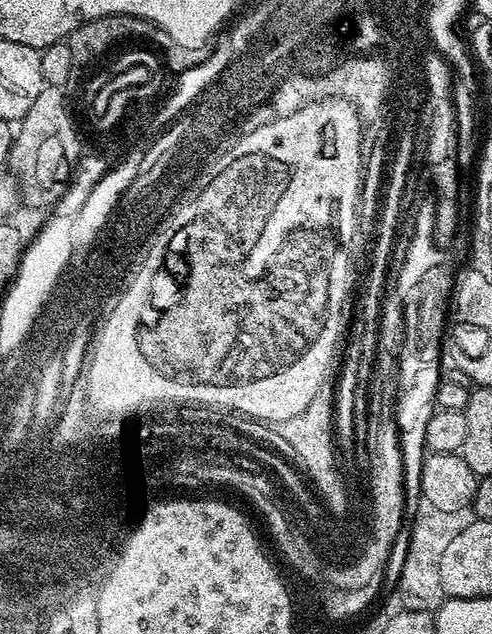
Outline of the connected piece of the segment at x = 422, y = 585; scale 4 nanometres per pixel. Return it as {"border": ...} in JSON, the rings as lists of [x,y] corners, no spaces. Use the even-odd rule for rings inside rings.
{"border":[[[421,503],[416,509],[407,529],[406,566],[402,566],[402,578],[398,578],[394,589],[394,595],[404,603],[401,605],[405,609],[435,610],[444,603],[446,597],[442,590],[442,574],[438,574],[442,554],[446,554],[446,546],[450,546],[450,541],[457,534],[462,534],[462,530],[466,530],[466,526],[475,520],[476,515],[470,506],[462,510],[438,510],[438,506]]]}

